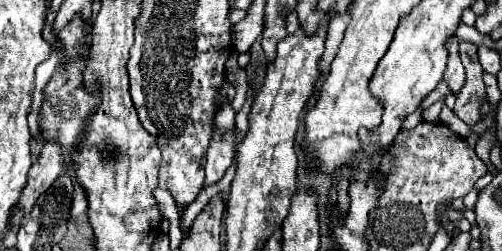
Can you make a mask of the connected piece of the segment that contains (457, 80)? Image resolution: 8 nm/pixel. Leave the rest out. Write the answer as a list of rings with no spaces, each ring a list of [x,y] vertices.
[[[451,37],[451,41],[447,41],[447,69],[445,69],[445,81],[449,85],[449,89],[453,93],[459,93],[463,83],[465,83],[465,69],[463,63],[459,61],[459,51],[457,51],[457,37]]]

